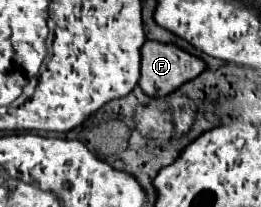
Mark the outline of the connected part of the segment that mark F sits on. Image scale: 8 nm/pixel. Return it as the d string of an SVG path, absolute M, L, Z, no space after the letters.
M147 40L141 48L139 88L147 96L167 96L181 84L203 72L205 64L197 56L173 46Z

